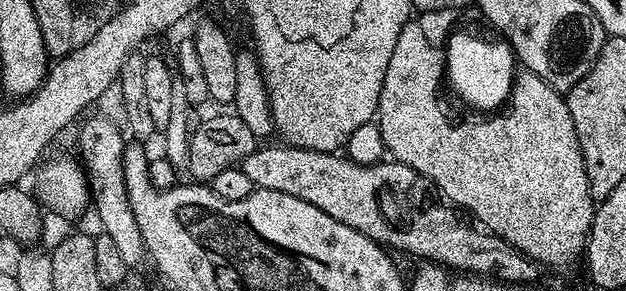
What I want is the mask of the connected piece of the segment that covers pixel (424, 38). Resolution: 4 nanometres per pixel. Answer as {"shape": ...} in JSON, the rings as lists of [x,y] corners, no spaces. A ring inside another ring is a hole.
{"shape":[[[410,18],[399,30],[399,42],[395,42],[395,54],[391,54],[391,62],[387,62],[387,74],[383,78],[383,90],[377,103],[376,123],[383,134],[386,153],[394,161],[406,164],[411,167],[421,177],[424,177],[430,184],[433,183],[443,195],[449,200],[454,200],[461,208],[466,208],[475,219],[481,224],[486,224],[488,231],[494,237],[505,240],[513,248],[517,248],[523,255],[537,261],[541,265],[550,266],[550,264],[569,264],[577,255],[579,257],[586,251],[586,241],[590,237],[590,228],[593,222],[595,211],[595,201],[589,193],[589,179],[587,170],[583,162],[583,154],[579,146],[579,138],[575,130],[575,122],[569,113],[569,105],[566,97],[554,90],[543,78],[539,78],[535,73],[528,70],[521,70],[516,73],[513,82],[511,99],[507,107],[500,114],[490,115],[490,120],[484,120],[484,115],[469,114],[471,116],[460,116],[453,112],[449,116],[449,100],[447,95],[445,53],[435,41],[429,37],[429,32],[425,29],[425,24],[418,18]]]}

